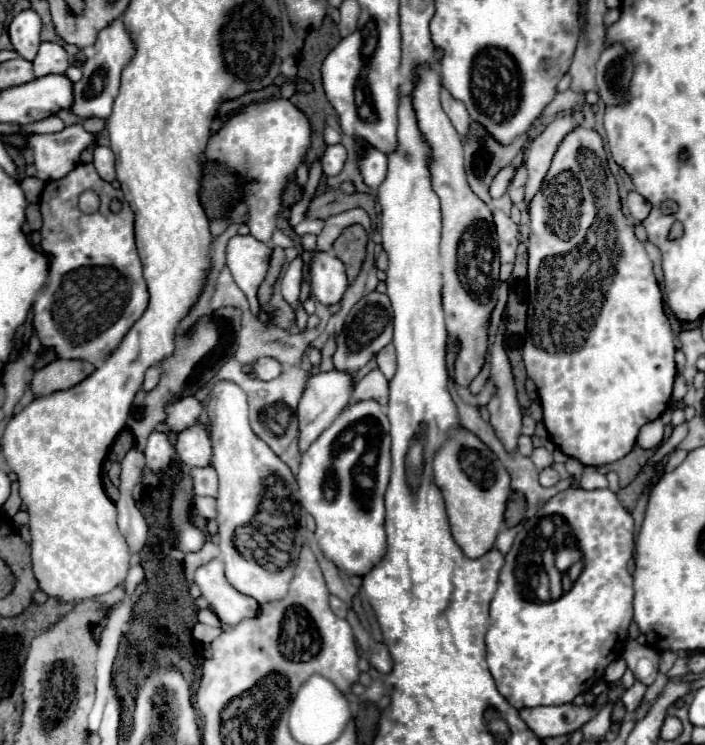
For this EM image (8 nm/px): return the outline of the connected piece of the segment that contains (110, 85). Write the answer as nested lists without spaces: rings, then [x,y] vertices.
[[[115,21],[115,25],[103,29],[95,41],[95,55],[89,57],[81,67],[83,79],[73,83],[73,105],[69,107],[69,111],[81,119],[91,119],[91,117],[107,119],[111,115],[115,93],[119,91],[121,69],[129,63],[131,57],[133,57],[133,43],[127,31],[123,29],[123,23]]]

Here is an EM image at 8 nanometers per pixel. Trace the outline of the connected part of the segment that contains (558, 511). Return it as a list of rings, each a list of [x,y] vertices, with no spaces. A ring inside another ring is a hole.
[[[569,487],[551,497],[535,517],[525,521],[511,551],[505,555],[499,589],[491,601],[491,627],[485,637],[487,663],[497,689],[515,709],[571,703],[579,693],[601,681],[607,665],[621,657],[633,619],[633,577],[627,571],[633,545],[633,517],[609,489],[585,491]],[[551,515],[567,519],[579,539],[585,565],[571,591],[557,601],[531,603],[517,593],[517,555],[527,553],[523,547],[543,541],[543,535],[539,535],[543,533],[541,521]]]

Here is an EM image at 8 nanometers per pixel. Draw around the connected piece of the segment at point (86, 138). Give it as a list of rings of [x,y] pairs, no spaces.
[[[81,123],[51,135],[31,135],[27,143],[35,153],[37,177],[43,181],[65,177],[79,165],[81,151],[95,145],[99,137],[101,133],[91,133]]]

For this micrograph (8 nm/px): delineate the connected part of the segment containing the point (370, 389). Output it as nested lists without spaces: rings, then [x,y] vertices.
[[[379,369],[369,371],[365,377],[361,377],[355,383],[351,401],[363,401],[363,399],[375,399],[381,405],[387,405],[389,399],[389,381],[383,377]]]

